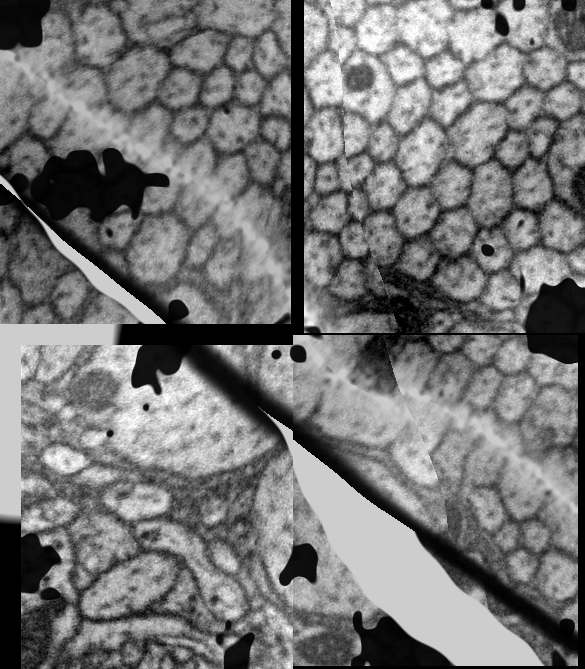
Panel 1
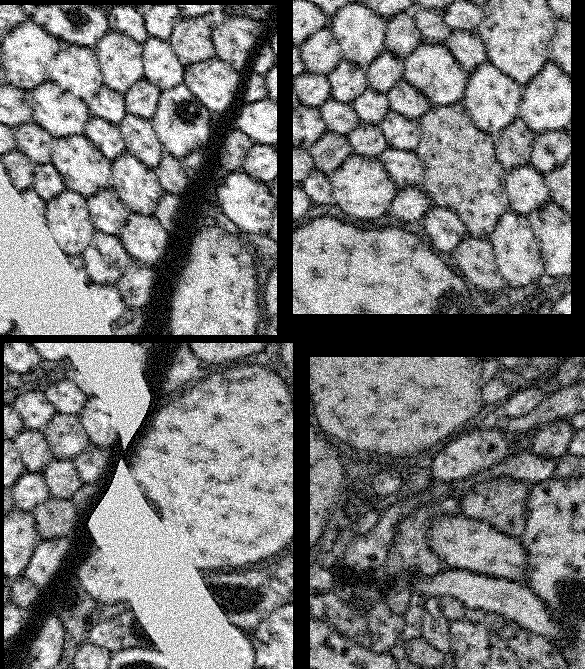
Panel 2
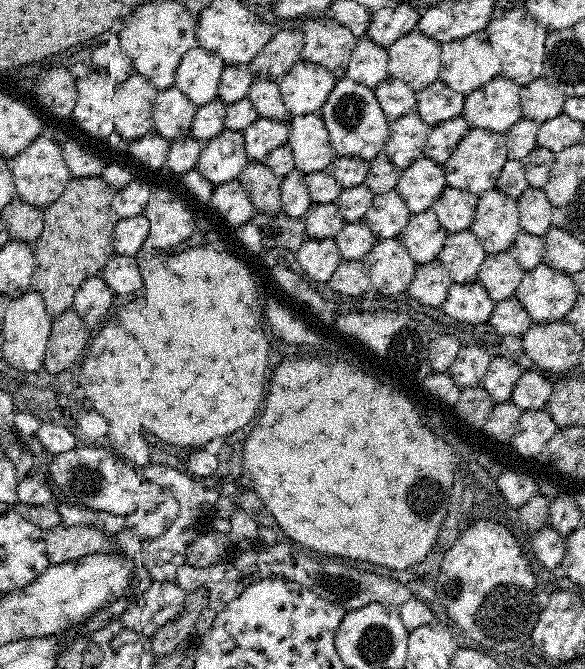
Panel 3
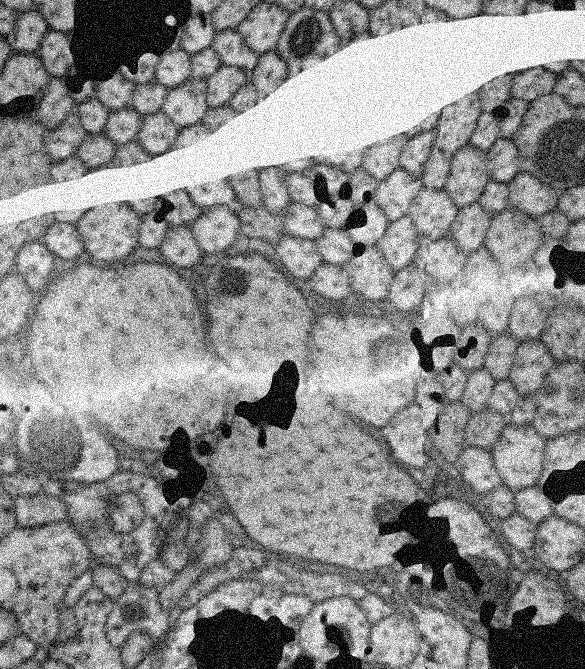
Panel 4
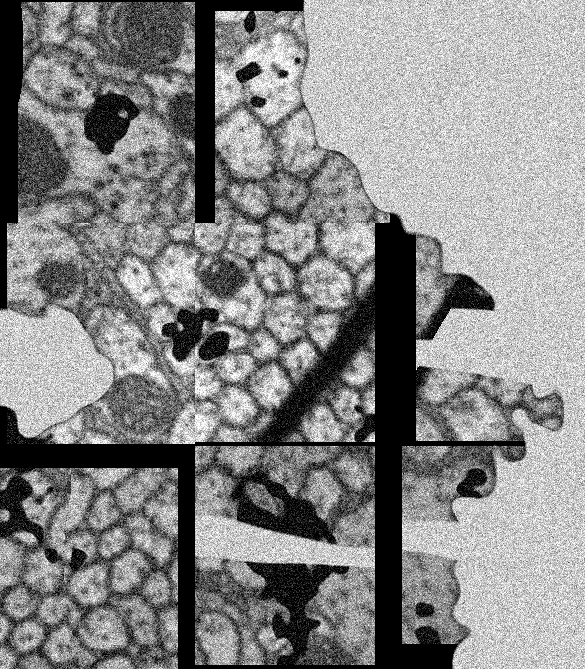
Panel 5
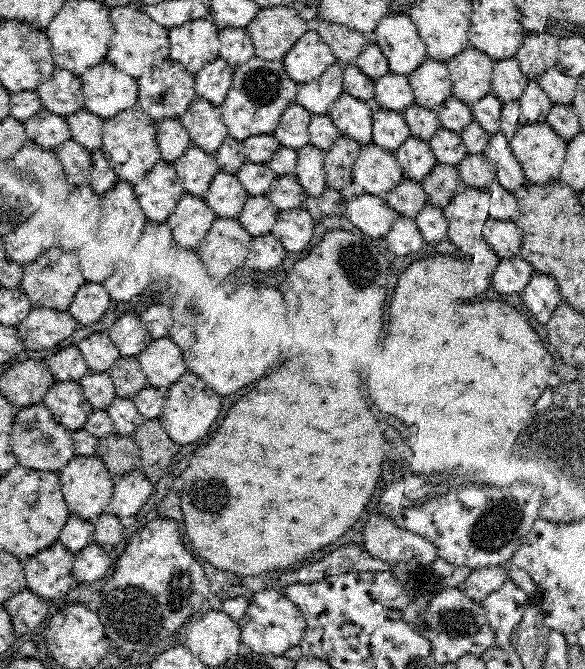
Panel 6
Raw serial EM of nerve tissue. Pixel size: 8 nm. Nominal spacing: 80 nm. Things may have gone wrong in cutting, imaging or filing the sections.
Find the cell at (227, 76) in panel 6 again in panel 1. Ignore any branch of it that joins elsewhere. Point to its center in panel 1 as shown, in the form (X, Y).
(405, 67)

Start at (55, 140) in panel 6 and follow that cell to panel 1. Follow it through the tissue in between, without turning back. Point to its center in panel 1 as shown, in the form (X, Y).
(563, 102)

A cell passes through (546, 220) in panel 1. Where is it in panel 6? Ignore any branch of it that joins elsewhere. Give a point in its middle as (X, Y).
(28, 241)

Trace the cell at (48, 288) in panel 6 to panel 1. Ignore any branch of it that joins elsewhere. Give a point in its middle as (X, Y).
(539, 270)

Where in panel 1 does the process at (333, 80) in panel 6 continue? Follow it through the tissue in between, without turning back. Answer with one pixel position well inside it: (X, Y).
(268, 57)

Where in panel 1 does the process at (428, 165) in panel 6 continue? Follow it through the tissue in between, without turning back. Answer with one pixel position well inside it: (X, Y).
(197, 162)

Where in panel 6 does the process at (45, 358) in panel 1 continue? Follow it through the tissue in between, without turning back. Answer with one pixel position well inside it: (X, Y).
(566, 327)

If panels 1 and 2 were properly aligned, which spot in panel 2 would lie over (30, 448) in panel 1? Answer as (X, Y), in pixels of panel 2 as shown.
(552, 387)

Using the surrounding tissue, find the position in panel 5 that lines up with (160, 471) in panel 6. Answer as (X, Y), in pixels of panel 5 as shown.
(107, 257)

